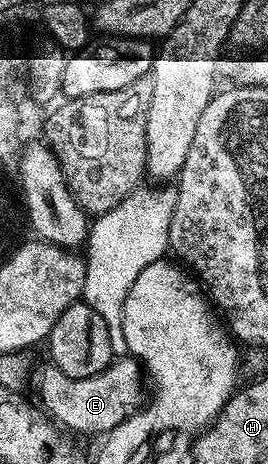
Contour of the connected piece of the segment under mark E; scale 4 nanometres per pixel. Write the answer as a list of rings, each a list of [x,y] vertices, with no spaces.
[[[132,356],[118,357],[109,363],[106,370],[90,378],[69,378],[52,364],[41,366],[38,370],[36,367],[35,382],[36,378],[37,394],[41,397],[42,404],[40,405],[44,413],[54,423],[60,424],[74,435],[104,436],[108,434],[110,430],[123,424],[123,420],[137,413],[147,398],[145,395],[145,390],[147,394],[147,382],[143,377],[143,367]]]

